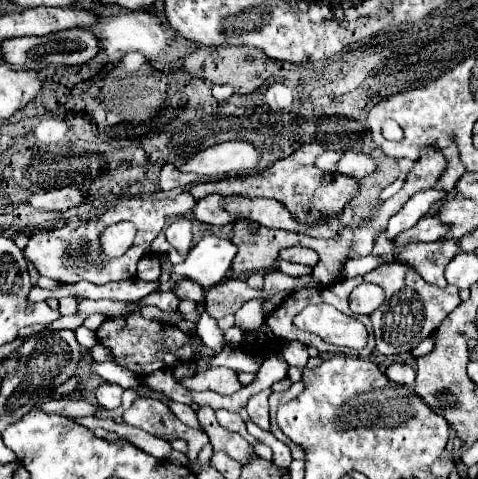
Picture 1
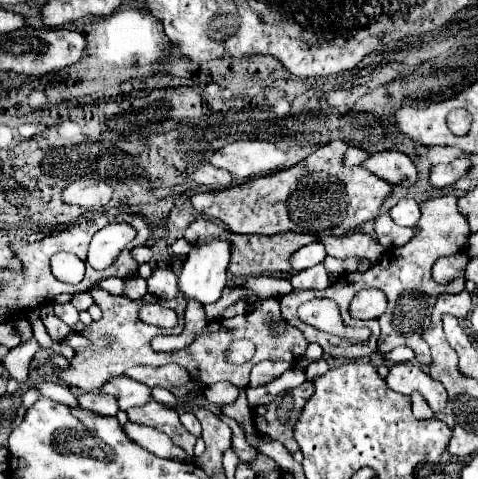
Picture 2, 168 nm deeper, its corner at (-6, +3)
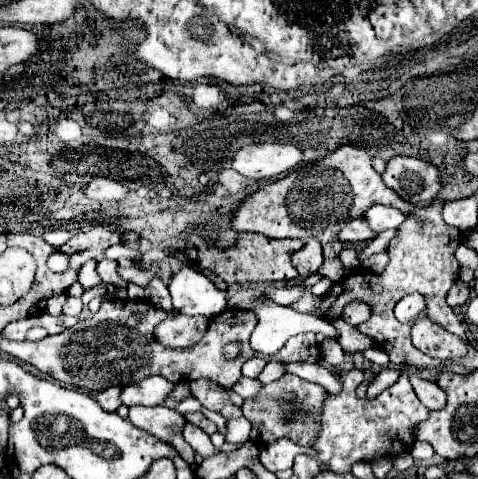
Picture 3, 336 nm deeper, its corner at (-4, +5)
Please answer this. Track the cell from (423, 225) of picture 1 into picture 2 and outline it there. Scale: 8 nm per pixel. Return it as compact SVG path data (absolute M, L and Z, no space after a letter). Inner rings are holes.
M379 214L373 220L373 228L375 228L375 236L379 240L381 246L385 248L395 248L395 246L403 246L409 242L411 236L415 236L415 228L403 228L397 226L389 214Z

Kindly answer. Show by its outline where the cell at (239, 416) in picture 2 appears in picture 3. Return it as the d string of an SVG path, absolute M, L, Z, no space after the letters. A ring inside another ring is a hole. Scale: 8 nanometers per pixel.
M231 418L229 420L229 434L225 438L231 444L239 444L239 442L249 440L249 432L251 432L251 422L247 418Z

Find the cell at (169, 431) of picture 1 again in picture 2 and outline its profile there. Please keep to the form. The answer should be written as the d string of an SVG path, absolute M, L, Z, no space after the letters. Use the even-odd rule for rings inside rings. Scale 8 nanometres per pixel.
M149 400L145 406L127 410L127 416L135 424L145 424L145 426L163 430L177 446L181 446L189 456L193 456L193 446L197 438L183 428L183 424L179 422L179 414L173 408L167 408L155 400Z

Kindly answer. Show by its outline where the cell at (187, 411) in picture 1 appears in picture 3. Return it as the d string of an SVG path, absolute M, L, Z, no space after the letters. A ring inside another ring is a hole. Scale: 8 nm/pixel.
M185 424L185 430L183 430L183 438L193 446L193 450L197 452L197 454L201 454L203 458L207 458L207 456L211 456L213 452L215 452L215 446L211 444L211 440L209 440L209 436L199 428L199 426L195 426L195 424Z

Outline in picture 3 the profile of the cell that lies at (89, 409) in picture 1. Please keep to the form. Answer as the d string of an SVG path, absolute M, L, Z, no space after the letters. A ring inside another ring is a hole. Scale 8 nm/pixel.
M109 386L109 390L103 390L99 394L95 394L95 400L99 402L99 406L107 412L115 412L121 406L121 398L119 398L119 386Z

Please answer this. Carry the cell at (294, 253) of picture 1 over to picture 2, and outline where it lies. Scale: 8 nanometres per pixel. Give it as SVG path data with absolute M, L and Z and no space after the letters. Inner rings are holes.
M315 240L315 242L299 248L299 250L291 256L291 266L293 266L295 272L301 272L301 270L307 270L307 268L311 268L311 266L321 264L321 262L325 260L325 256L327 256L327 254L325 254L325 246L323 246L319 240Z

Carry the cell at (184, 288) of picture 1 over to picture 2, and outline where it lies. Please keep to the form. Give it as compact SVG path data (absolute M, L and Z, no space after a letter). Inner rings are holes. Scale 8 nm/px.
M153 270L153 274L147 278L147 290L163 300L171 300L177 298L179 286L177 286L177 276L171 270Z

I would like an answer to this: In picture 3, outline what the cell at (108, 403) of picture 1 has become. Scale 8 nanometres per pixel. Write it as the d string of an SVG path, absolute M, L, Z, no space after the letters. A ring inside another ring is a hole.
M149 376L139 382L127 384L121 388L121 400L125 406L157 406L163 404L173 384L161 376Z

